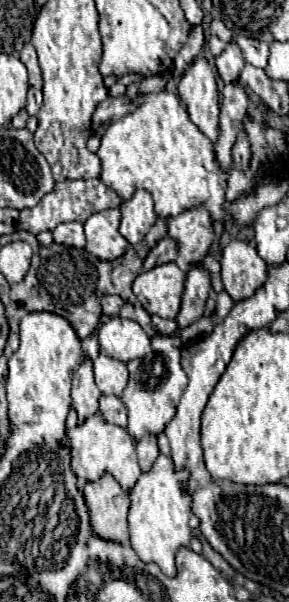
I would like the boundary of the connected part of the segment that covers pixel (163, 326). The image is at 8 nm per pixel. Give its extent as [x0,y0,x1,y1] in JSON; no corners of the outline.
[152,315,178,335]

